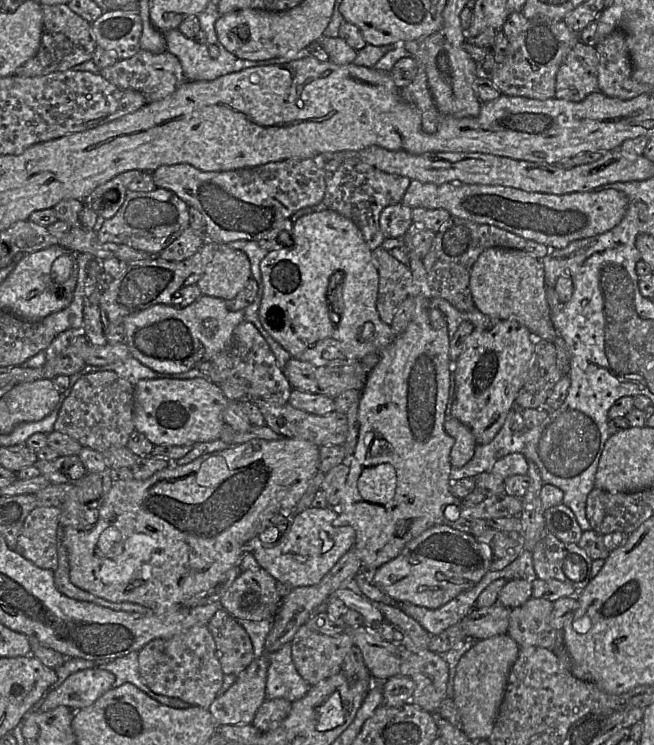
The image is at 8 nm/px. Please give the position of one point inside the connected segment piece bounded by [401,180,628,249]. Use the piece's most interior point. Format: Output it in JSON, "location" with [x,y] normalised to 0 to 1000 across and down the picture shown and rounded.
{"location":[846,295]}

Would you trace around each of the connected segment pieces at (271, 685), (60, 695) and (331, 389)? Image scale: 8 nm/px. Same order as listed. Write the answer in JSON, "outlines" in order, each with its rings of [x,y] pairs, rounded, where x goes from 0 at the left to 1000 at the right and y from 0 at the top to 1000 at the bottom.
{"outlines":[[[[434,864],[411,879],[405,934],[414,940],[433,937],[443,942],[463,937],[477,919],[456,903],[446,886],[446,864]]],[[[128,898],[109,905],[66,941],[60,954],[72,956],[90,948],[107,950],[113,957],[141,946],[171,925],[176,907],[156,898]]],[[[445,481],[433,501],[448,522],[491,529],[508,536],[528,523],[552,525],[563,502],[550,485],[460,485]]]]}

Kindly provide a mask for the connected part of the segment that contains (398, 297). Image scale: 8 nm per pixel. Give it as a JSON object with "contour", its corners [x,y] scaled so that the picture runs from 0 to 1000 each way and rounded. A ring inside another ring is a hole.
{"contour":[[[583,330],[569,337],[578,361],[580,383],[575,413],[581,428],[598,436],[612,408],[624,399],[642,395],[628,362]]]}

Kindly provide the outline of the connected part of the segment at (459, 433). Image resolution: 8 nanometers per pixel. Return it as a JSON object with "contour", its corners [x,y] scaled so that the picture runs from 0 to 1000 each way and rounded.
{"contour":[[[690,557],[680,558],[679,576],[696,591],[688,608],[690,624],[703,628],[723,613],[728,589],[719,574]]]}

